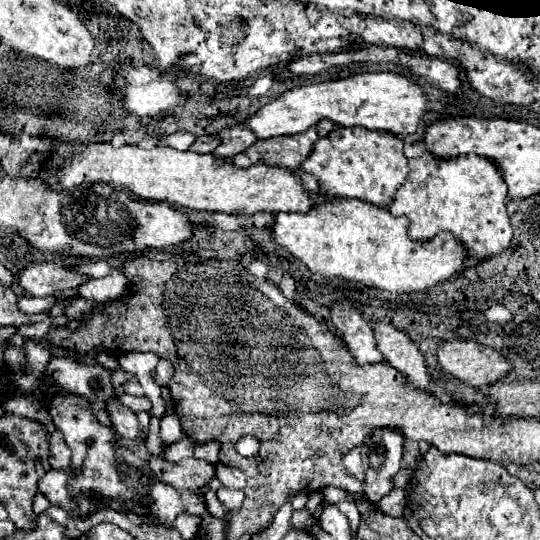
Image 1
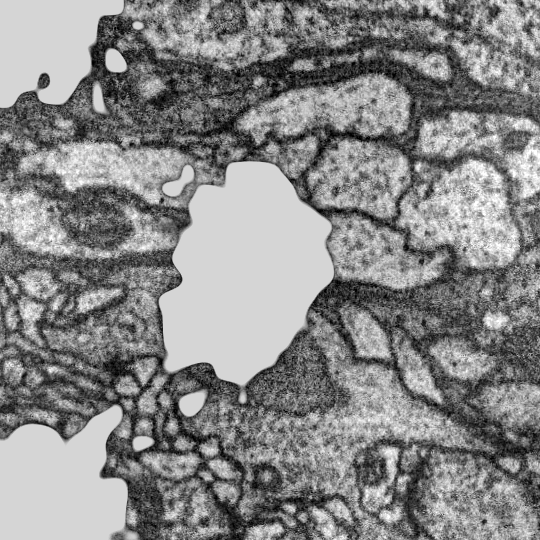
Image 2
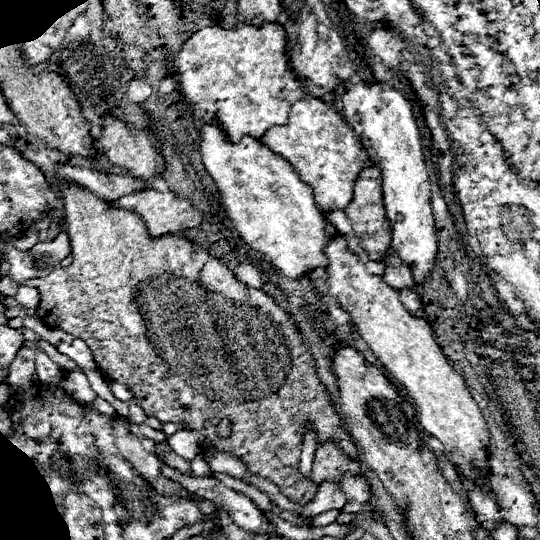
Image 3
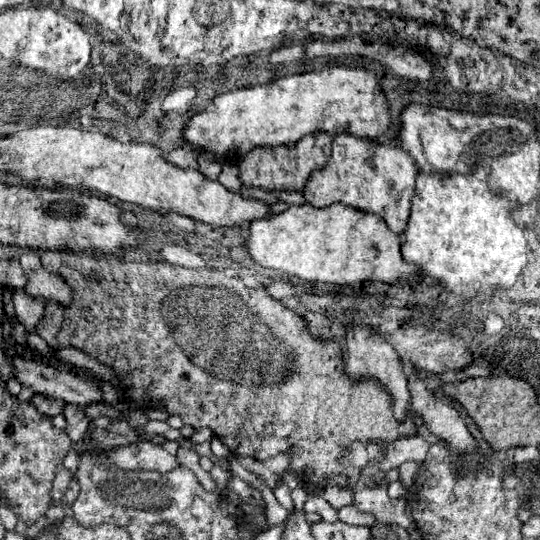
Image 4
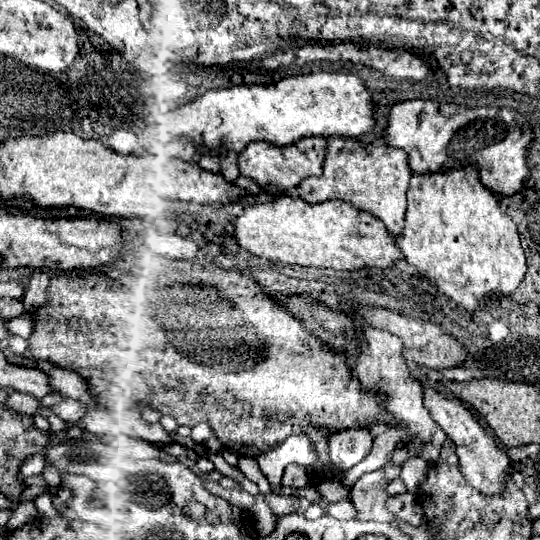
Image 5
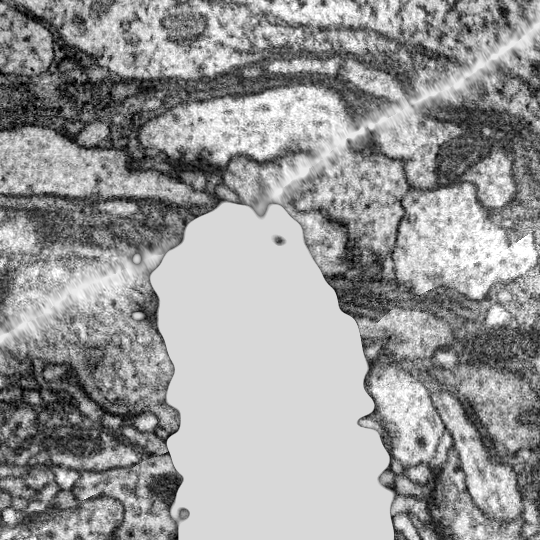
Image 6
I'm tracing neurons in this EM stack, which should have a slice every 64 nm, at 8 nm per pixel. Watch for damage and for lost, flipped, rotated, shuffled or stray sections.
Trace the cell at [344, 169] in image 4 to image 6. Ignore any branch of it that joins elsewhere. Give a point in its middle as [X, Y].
[363, 191]

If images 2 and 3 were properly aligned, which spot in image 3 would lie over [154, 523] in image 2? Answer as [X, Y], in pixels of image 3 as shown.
[78, 467]

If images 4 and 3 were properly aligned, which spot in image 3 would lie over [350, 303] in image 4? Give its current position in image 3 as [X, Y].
[206, 214]

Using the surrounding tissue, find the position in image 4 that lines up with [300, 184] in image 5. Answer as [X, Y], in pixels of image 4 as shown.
[306, 189]

